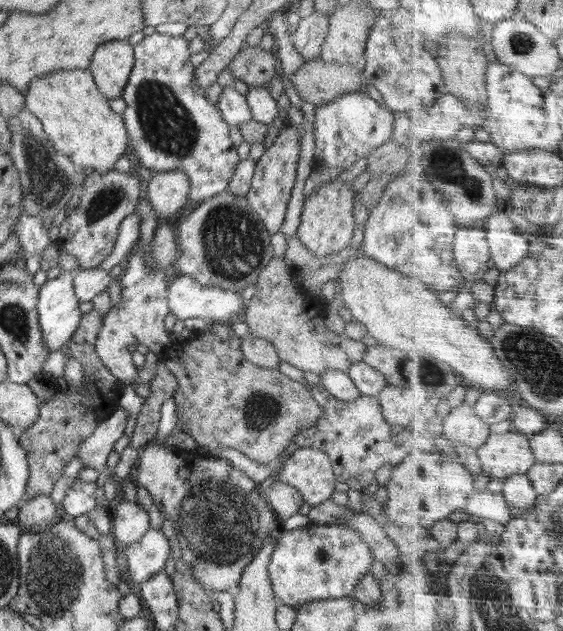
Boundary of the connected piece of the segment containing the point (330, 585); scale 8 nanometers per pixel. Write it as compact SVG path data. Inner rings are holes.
M310 522L306 527L277 532L275 548L268 565L272 590L280 604L296 607L308 601L319 601L352 596L360 579L370 573L370 565L374 561L374 553L363 542L361 534L347 524L318 525Z

